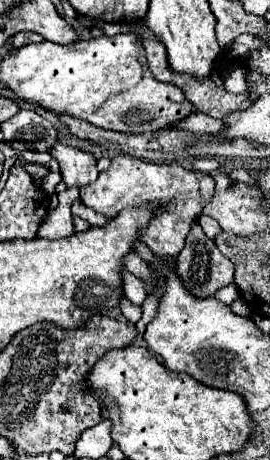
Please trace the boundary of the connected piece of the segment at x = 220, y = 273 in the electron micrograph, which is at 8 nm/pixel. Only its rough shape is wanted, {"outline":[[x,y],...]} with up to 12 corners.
{"outline":[[195,222],[177,274],[197,298],[233,282],[235,266]]}

